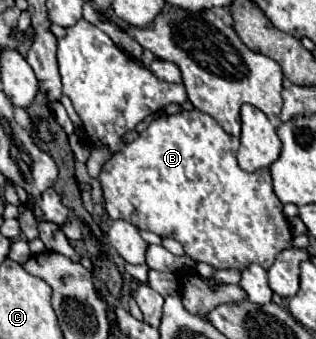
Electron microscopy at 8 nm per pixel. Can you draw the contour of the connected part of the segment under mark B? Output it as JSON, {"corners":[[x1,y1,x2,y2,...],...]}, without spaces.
{"corners":[[199,110,157,118,139,134,139,138,103,164,99,184,103,188,105,210,113,220,121,218,141,230,181,242,187,256,195,262,213,264,217,270,243,270,257,262,269,270,277,254,291,248,291,228,283,216,283,204,273,192,269,170,241,170,237,164,237,150,239,138,227,134,217,120]]}

